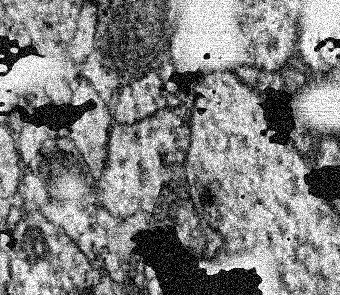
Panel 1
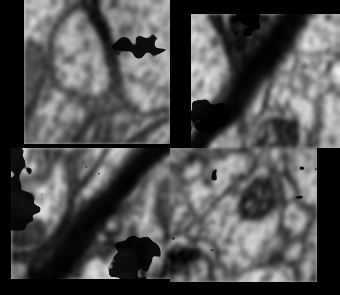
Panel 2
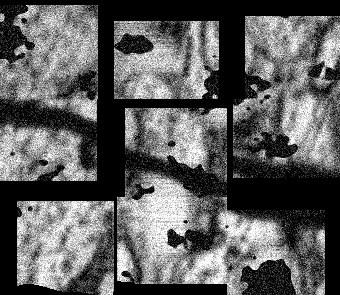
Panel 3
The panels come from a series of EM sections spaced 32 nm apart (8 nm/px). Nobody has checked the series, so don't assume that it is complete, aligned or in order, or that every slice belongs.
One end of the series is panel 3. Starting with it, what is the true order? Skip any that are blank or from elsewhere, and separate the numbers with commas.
3, 2, 1

